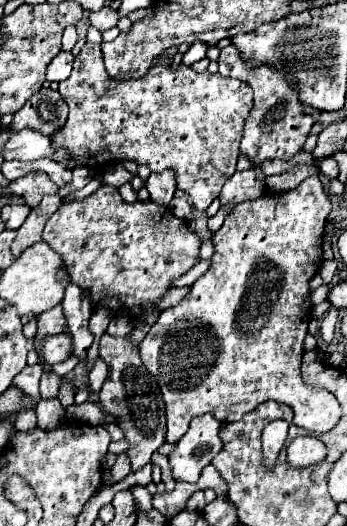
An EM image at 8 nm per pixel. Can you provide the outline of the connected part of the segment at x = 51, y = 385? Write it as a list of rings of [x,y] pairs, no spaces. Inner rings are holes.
[[[54,372],[42,374],[39,390],[42,399],[56,398],[60,387],[60,377]]]

